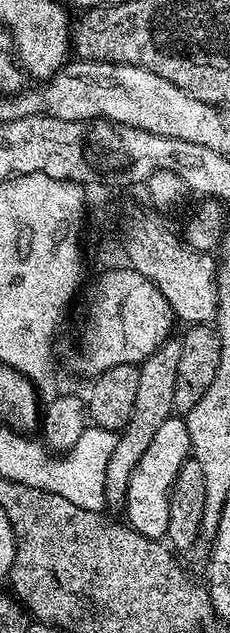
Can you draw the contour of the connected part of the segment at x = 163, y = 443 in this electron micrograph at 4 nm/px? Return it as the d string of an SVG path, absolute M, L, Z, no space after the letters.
M178 416L168 418L158 428L150 445L142 454L134 472L131 473L127 496L124 501L125 519L133 530L147 538L163 539L169 528L169 493L177 478L178 469L190 456L188 445L188 425L185 419Z

